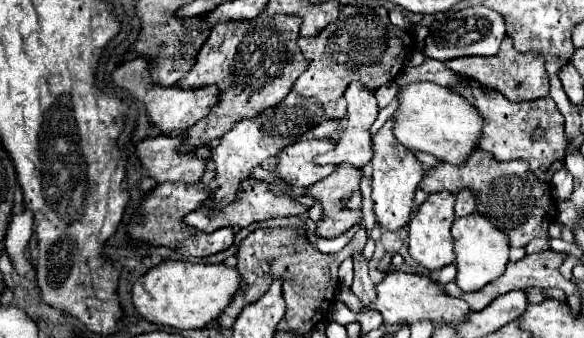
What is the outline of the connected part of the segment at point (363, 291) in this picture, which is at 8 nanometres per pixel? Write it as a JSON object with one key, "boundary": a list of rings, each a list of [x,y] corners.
{"boundary":[[[355,252],[353,254],[353,262],[355,262],[355,278],[351,284],[351,290],[357,294],[359,300],[371,300],[371,288],[375,286],[367,274],[367,260],[363,256],[363,252]]]}

